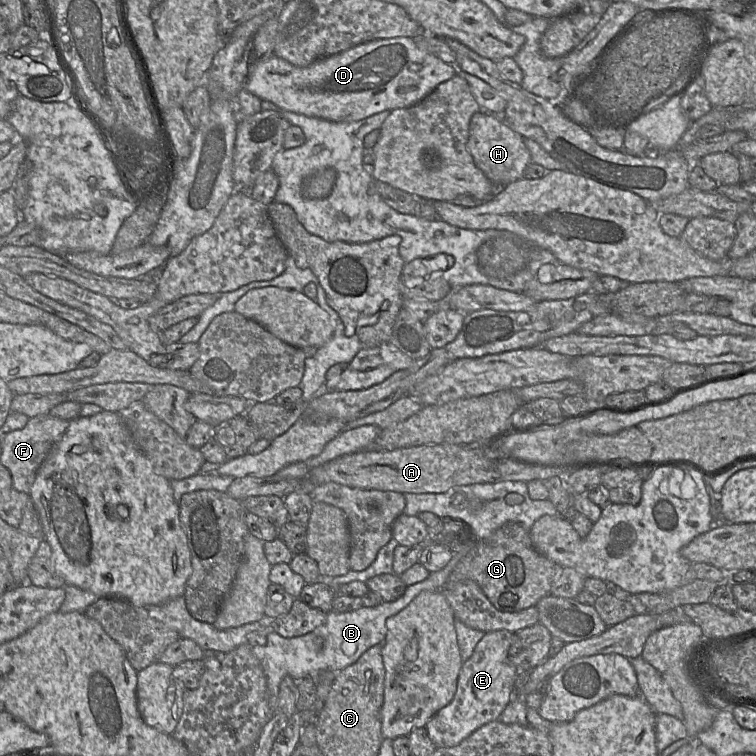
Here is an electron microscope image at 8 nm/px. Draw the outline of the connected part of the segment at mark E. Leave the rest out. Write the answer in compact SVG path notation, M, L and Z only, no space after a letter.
M508 630L485 633L472 656L462 664L453 699L436 712L425 726L436 748L456 746L481 726L500 718L515 696L514 682L518 673L508 659L512 637L513 633Z

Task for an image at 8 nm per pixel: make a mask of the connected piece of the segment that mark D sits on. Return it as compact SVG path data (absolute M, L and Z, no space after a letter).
M395 37L359 44L343 52L320 58L306 67L292 65L277 56L259 59L250 65L245 88L261 100L270 101L285 111L331 122L357 122L383 111L414 106L456 73L456 65L446 64L421 50L414 38Z

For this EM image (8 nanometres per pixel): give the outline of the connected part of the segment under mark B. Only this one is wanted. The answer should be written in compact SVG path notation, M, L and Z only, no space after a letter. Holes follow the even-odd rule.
M460 550L454 552L451 560L440 571L430 573L422 582L406 587L404 594L392 602L382 602L375 607L362 607L351 612L339 613L334 610L327 614L326 622L312 632L302 636L286 638L276 632L269 633L267 643L263 646L253 646L252 652L260 661L267 679L269 703L278 711L279 686L285 676L291 676L296 681L304 677L317 677L323 670L341 671L356 662L359 657L372 646L382 644L387 633L386 620L404 609L422 591L437 591L444 588L444 583L459 561L469 552ZM314 637L324 639L323 648L320 651L309 649L308 643Z

